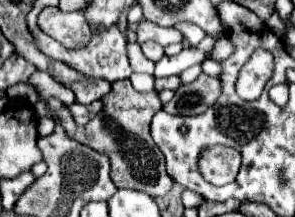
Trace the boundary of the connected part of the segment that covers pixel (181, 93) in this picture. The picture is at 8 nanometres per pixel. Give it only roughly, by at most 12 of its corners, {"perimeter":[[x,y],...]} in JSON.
{"perimeter":[[199,75],[163,105],[171,115],[199,115],[221,95],[217,77]]}

